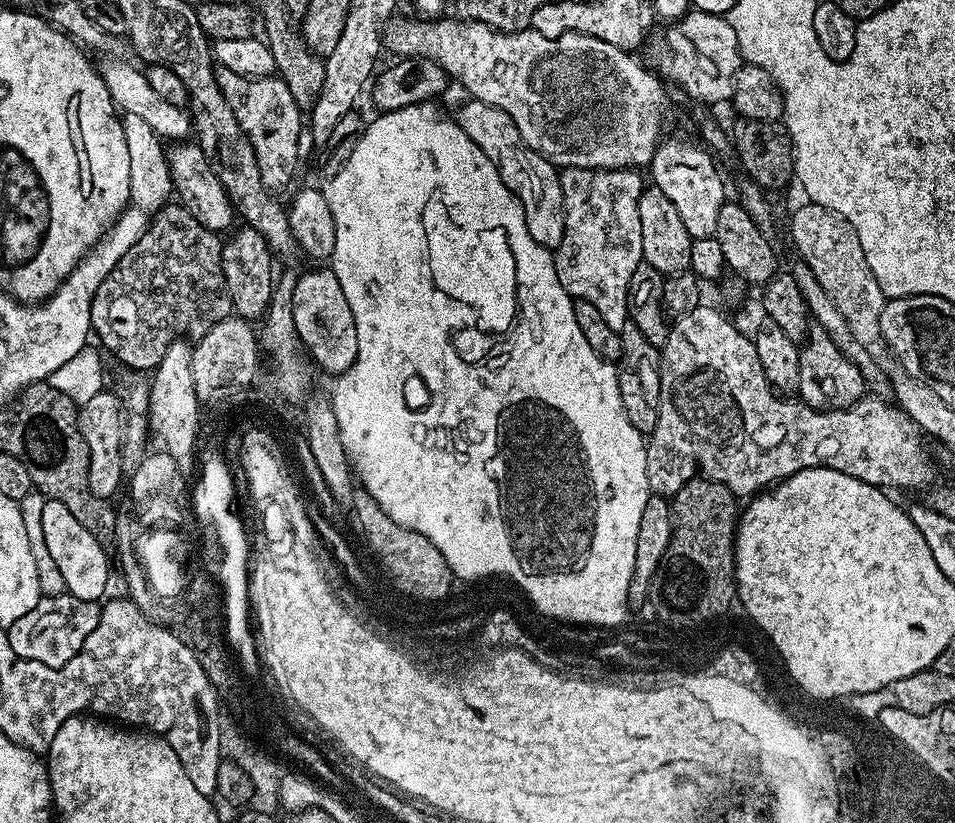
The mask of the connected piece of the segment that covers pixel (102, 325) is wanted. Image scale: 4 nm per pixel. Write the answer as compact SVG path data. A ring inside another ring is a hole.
M172 202L159 209L151 217L146 232L138 238L138 242L134 242L134 246L130 246L130 250L126 250L126 254L122 254L118 266L114 266L114 270L110 270L110 274L106 274L102 286L98 286L98 290L94 294L94 302L90 310L92 332L94 333L95 339L97 336L104 343L104 346L102 345L103 351L105 353L107 353L106 351L113 352L122 363L126 364L125 367L127 369L154 370L162 362L166 350L178 339L178 334L187 334L192 338L205 336L214 325L222 322L226 317L233 315L232 303L230 302L230 290L226 290L226 278L222 274L221 247L221 237L217 233L210 231L206 226L202 226L202 222L198 222L198 218L194 218L187 210L181 208L179 203Z

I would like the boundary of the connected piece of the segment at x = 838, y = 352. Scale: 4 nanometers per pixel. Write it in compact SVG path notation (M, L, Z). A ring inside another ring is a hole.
M819 326L809 327L808 339L803 341L800 350L799 399L817 410L843 410L863 398L866 394L864 383L863 370L834 343L828 331Z

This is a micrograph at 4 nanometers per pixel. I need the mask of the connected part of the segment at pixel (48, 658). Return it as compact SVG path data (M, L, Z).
M67 594L63 596L44 596L30 614L22 614L18 622L7 625L8 641L24 660L42 662L46 668L61 668L70 658L82 650L90 630L98 626L101 605L94 600L79 600Z

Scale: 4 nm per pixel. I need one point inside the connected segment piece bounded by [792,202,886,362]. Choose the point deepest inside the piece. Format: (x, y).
(827, 243)

